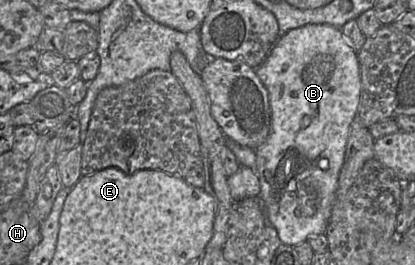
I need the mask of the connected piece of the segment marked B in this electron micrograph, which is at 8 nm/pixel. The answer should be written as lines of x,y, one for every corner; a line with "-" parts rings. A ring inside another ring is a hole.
308,24
296,29
292,29
286,34
280,36
266,60
260,67
256,69
256,73
268,90
271,117
270,135
265,143
256,150
257,174
261,186
260,197
266,203
269,219
276,228
282,244
295,247
303,242
306,242
313,236
325,234
328,227
332,207
336,200
339,174
345,160
346,145
350,127
355,117
357,117
359,108
361,75
357,51
346,40
341,29
329,24
-
323,158
328,160
328,168
326,170
319,167
319,161

